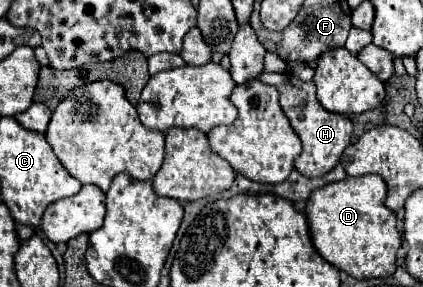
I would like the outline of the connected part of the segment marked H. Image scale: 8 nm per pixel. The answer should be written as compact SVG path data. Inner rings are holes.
M263 72L259 78L279 88L279 92L281 92L281 100L279 100L281 108L285 110L291 126L295 128L297 136L303 142L303 152L295 158L295 168L307 178L323 176L329 170L333 170L335 164L339 162L345 146L351 142L353 122L343 114L333 114L333 112L325 110L315 100L315 84L313 82L303 82L303 80L295 78L295 76L291 76L289 72L283 72L283 74L267 74L267 72Z

